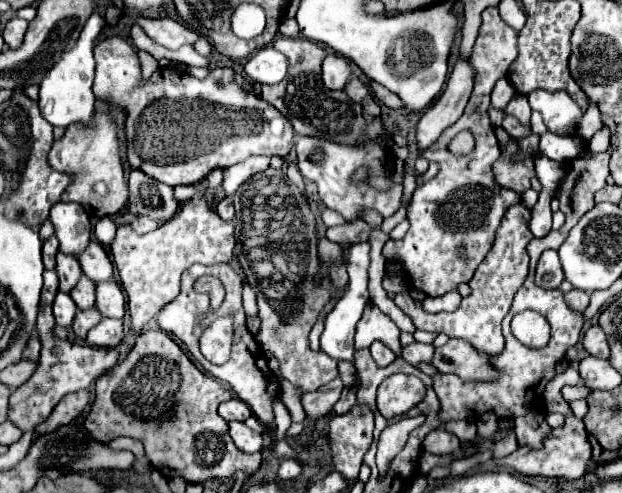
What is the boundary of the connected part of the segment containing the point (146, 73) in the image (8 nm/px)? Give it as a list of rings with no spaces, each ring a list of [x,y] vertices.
[[[139,52],[139,60],[141,60],[141,72],[143,78],[147,79],[153,72],[159,70],[159,64],[157,64],[157,60],[155,60],[151,54],[147,54],[147,52]]]

